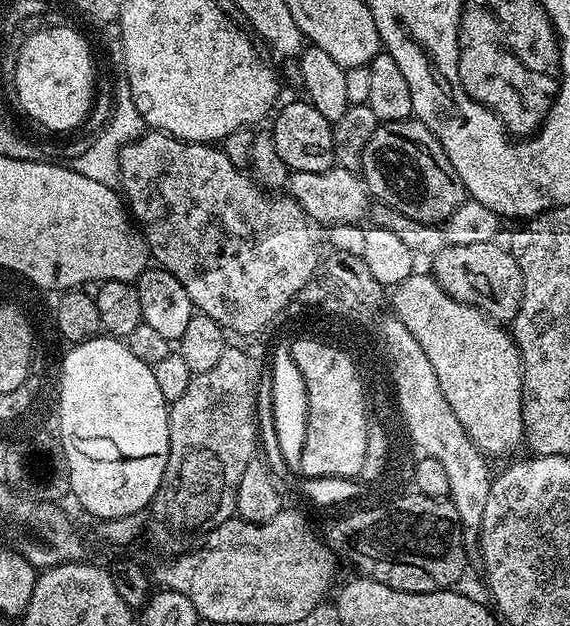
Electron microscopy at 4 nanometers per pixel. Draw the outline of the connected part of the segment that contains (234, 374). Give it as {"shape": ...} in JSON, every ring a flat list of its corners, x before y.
{"shape":[[227,347,220,355,220,359,216,359,216,367,208,367,208,371,203,373,195,373,188,383,188,391,184,391,184,395,180,395,180,399,176,399,170,405,170,450,168,451,168,467,164,471,164,479,160,483,160,487,156,491,154,500,148,506,148,537,150,533,150,541,158,549,170,553,166,555,181,555,187,551,193,550,203,539,210,536,210,532,216,527,220,527,220,523,231,520,235,516,238,507,238,488,240,487,240,475,244,475,244,467,248,467,248,463,259,452,259,427,257,417,257,383,260,372,258,361,250,353,245,353,242,349,234,349]]}

